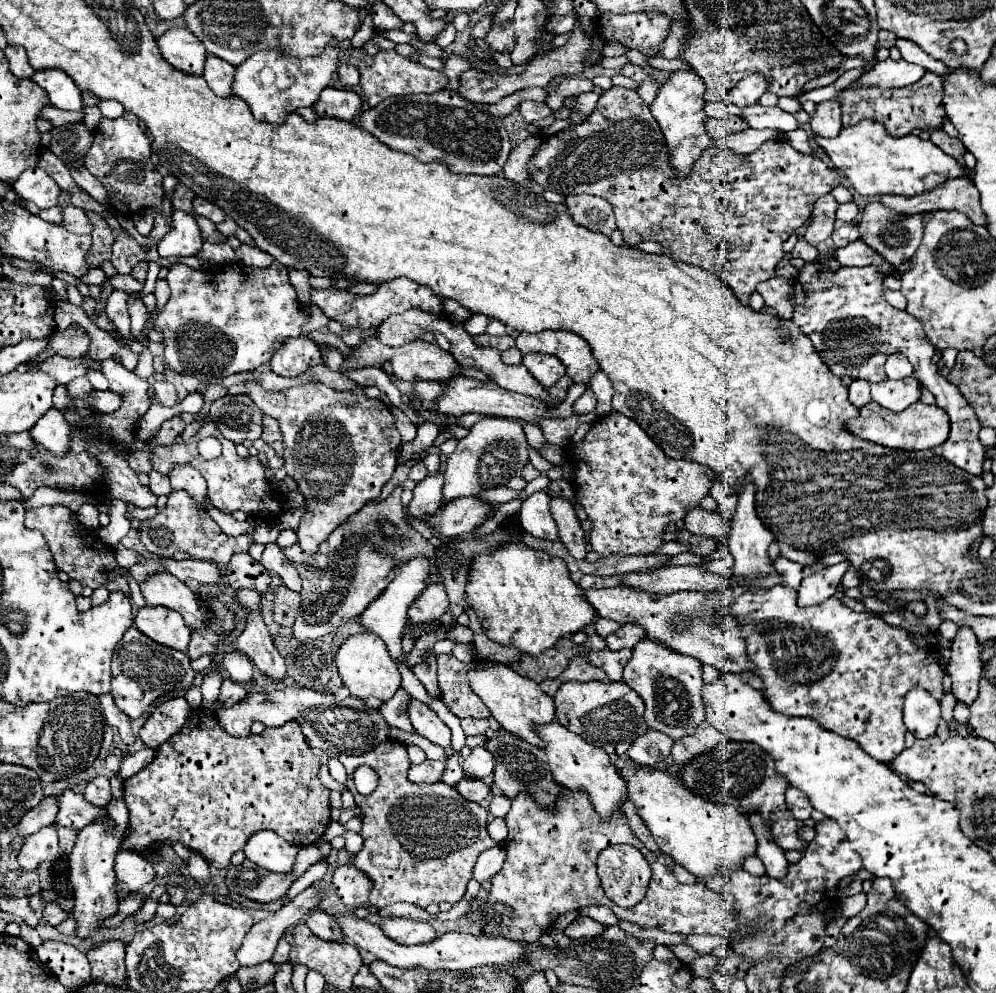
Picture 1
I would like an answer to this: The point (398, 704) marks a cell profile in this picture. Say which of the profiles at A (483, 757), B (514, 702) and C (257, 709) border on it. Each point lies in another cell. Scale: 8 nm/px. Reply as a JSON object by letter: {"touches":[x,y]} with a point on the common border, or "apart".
{"A":"apart","B":"apart","C":{"touches":[383,717]}}

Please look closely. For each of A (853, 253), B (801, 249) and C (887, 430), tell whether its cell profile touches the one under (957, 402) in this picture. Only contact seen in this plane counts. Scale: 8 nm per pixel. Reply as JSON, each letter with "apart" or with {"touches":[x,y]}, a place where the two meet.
{"A":{"touches":[865,266]},"B":{"touches":[814,260]},"C":{"touches":[949,425]}}

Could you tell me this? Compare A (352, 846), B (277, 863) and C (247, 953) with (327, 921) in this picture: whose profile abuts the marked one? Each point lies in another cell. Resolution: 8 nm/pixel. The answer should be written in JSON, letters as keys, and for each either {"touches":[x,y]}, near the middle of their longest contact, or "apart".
{"A":"apart","B":"apart","C":{"touches":[310,912]}}

